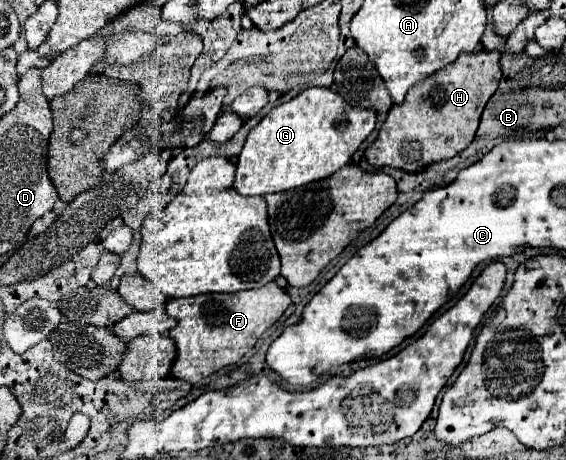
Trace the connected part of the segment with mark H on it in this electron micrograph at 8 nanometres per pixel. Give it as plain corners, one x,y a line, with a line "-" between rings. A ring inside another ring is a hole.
466,52
440,68
428,80
414,84
402,104
394,104
374,144
366,148
370,166
392,166
404,172
420,172
430,164
444,162
462,152
474,138
480,114
498,88
500,52

